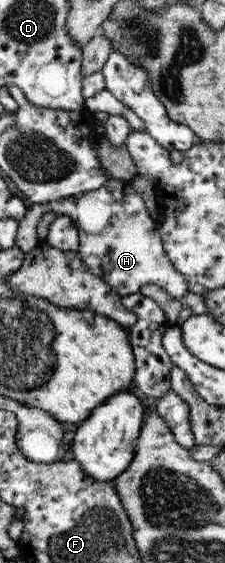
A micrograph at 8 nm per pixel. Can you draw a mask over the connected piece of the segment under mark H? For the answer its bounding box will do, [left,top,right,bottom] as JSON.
[17,178,190,301]

